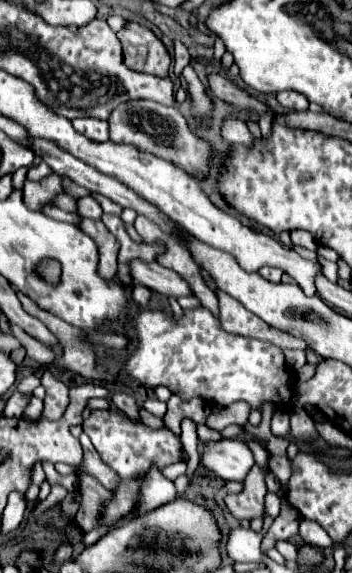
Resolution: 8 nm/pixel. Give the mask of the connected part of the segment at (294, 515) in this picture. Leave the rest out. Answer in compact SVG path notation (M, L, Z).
M287 502L282 503L279 515L275 518L261 543L261 551L266 556L268 549L273 548L276 541L289 540L298 534L298 526L302 517Z

